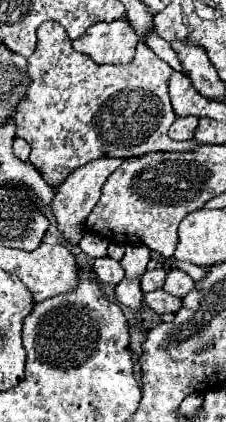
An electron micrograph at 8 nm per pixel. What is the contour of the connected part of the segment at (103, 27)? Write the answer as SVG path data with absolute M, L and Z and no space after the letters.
M126 18L114 22L100 22L90 26L80 38L72 42L74 50L90 56L98 64L126 64L134 56L138 36L126 24Z

